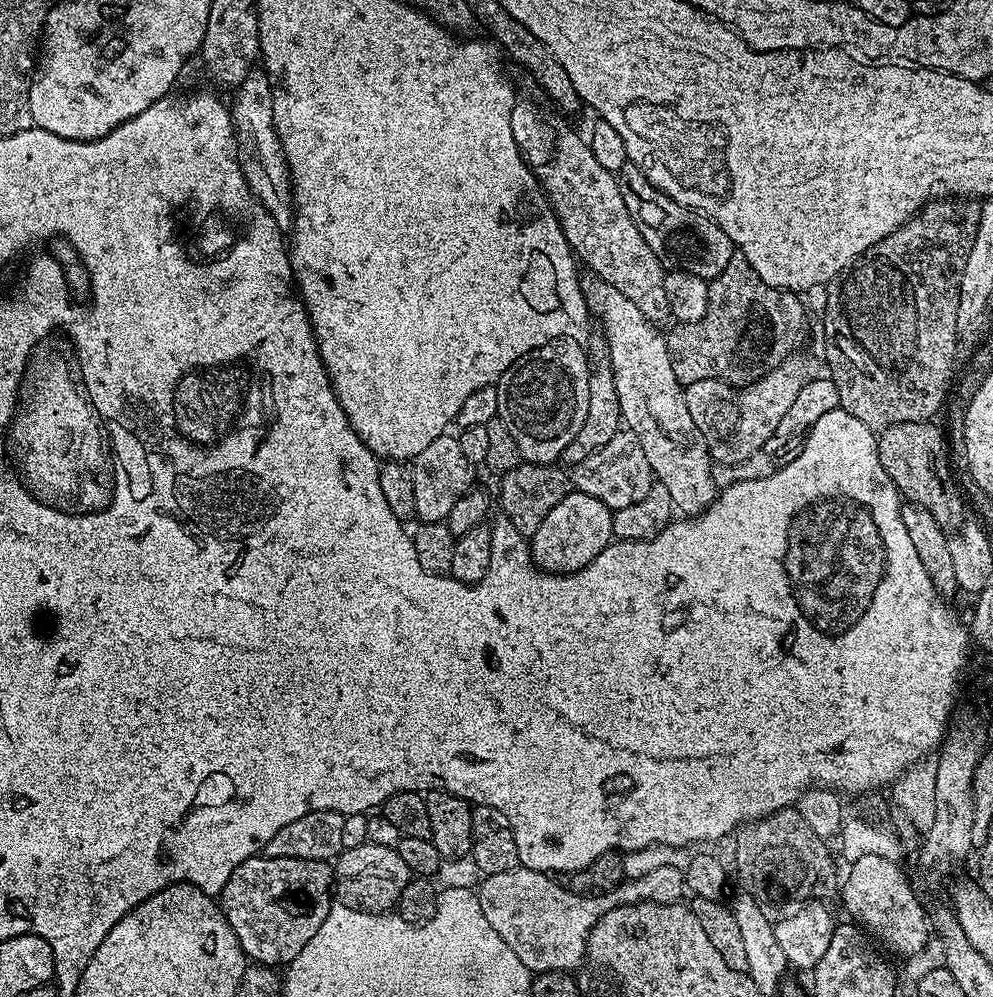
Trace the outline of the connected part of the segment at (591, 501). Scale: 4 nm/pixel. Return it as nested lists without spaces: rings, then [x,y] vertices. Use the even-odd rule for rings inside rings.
[[[570,490],[550,514],[546,514],[542,526],[534,530],[530,538],[532,557],[536,566],[544,572],[577,572],[582,566],[590,566],[602,550],[611,544],[614,537],[612,534],[613,509],[608,508],[598,498],[590,498],[590,494]]]

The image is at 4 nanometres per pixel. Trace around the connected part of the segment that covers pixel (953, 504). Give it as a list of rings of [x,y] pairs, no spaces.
[[[898,422],[879,433],[876,445],[878,458],[897,492],[909,504],[922,506],[946,530],[959,529],[965,519],[966,496],[957,484],[949,460],[949,441],[936,422]]]

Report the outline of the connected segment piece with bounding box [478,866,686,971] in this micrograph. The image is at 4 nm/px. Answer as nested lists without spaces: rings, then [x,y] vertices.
[[[517,866],[502,874],[490,874],[484,876],[478,887],[482,914],[486,914],[486,922],[498,930],[498,936],[514,954],[518,954],[522,966],[531,971],[536,968],[567,967],[575,964],[583,951],[584,937],[591,932],[604,915],[623,904],[640,904],[644,900],[650,900],[653,904],[675,904],[683,901],[686,896],[686,885],[684,883],[683,871],[676,868],[652,868],[649,872],[641,874],[637,880],[621,882],[617,888],[611,888],[608,892],[593,894],[591,896],[580,896],[571,892],[563,883],[560,884],[547,871],[538,868],[526,868]]]

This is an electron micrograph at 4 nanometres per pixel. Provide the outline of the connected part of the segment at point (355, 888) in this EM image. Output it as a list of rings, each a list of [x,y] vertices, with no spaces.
[[[371,842],[362,846],[346,848],[334,861],[334,896],[337,901],[351,908],[357,908],[363,912],[388,912],[395,909],[400,900],[402,890],[406,890],[408,881],[413,879],[413,872],[409,870],[406,863],[396,852],[395,848],[378,846]]]

